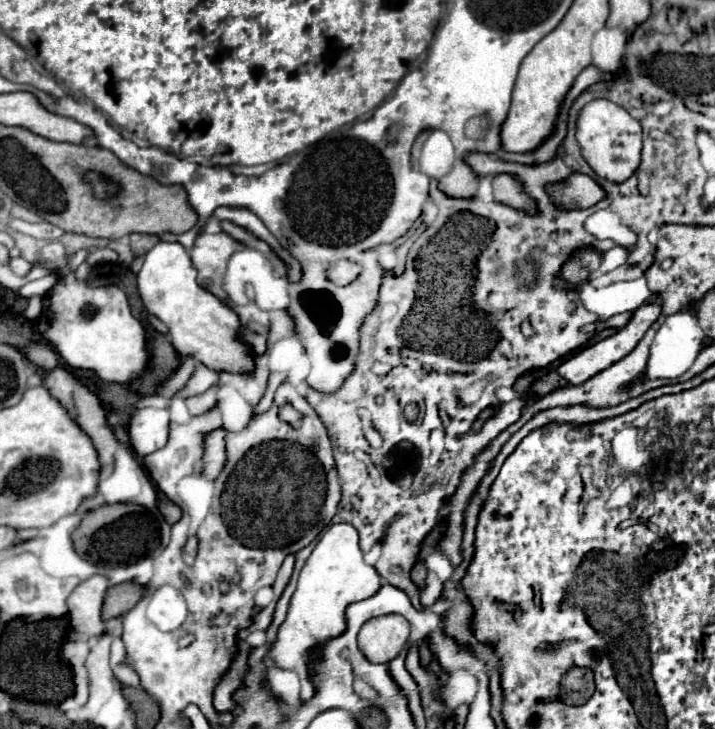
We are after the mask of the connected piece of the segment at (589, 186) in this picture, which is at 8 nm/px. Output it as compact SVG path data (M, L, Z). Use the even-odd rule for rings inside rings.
M573 173L567 183L557 183L555 187L549 187L549 195L553 203L563 209L591 207L607 197L605 189L583 173Z

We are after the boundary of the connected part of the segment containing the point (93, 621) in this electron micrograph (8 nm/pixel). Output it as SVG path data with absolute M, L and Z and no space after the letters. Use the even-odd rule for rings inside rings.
M93 575L83 581L67 599L71 625L77 633L99 639L107 633L107 621L103 619L103 601L109 589L109 579L105 575Z

